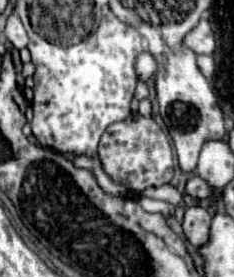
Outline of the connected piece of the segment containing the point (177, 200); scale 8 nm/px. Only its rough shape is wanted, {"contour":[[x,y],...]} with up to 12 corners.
{"contour":[[171,184],[145,188],[143,196],[165,200],[169,204],[183,204],[179,192]]}

